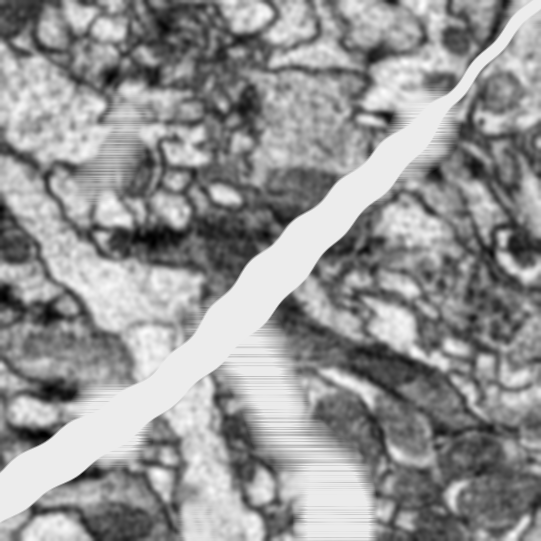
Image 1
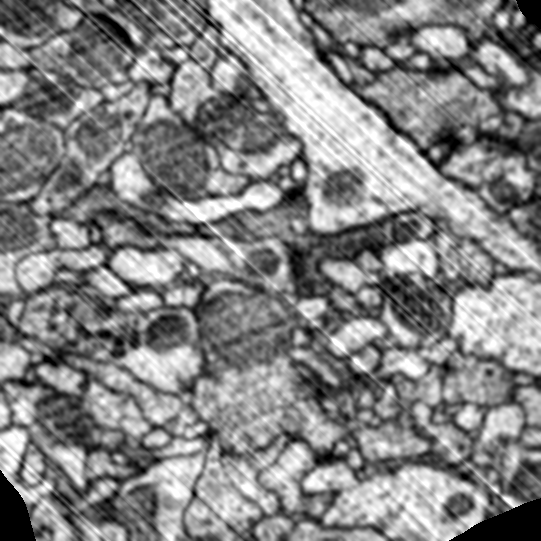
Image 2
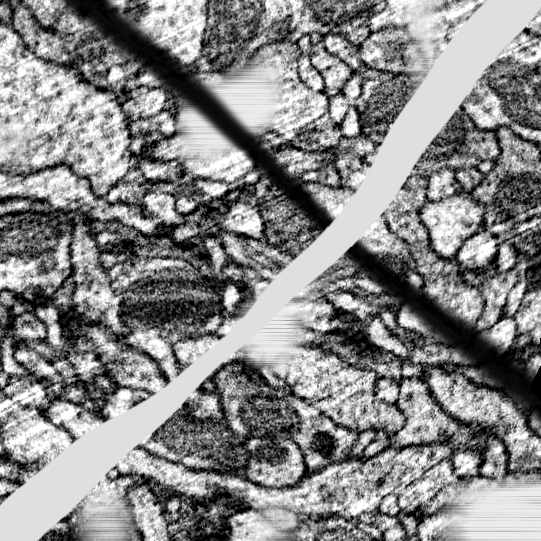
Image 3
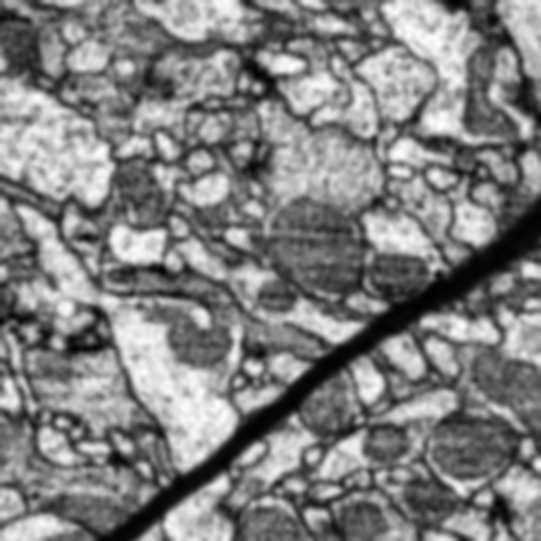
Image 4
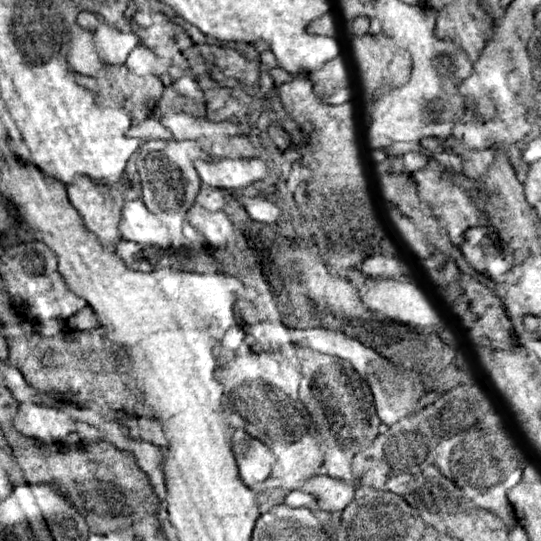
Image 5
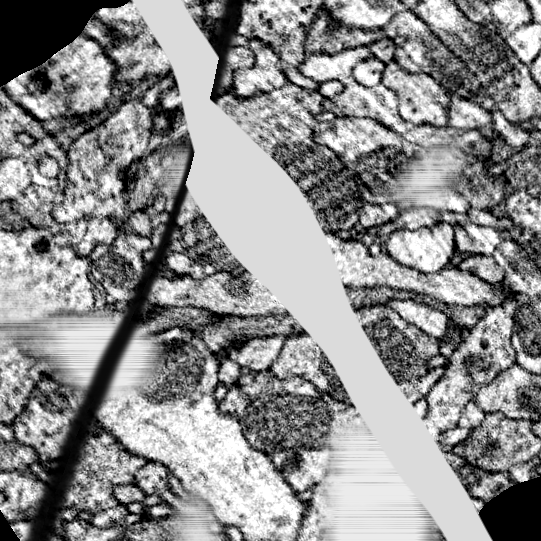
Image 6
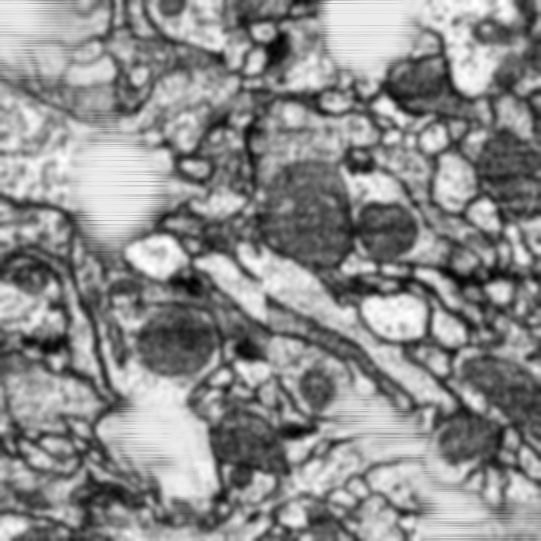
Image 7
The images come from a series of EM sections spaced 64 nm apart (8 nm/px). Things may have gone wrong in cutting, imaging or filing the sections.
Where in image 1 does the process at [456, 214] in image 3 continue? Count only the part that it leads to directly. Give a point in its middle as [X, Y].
[462, 170]

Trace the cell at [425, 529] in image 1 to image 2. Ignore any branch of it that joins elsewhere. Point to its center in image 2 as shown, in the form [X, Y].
[56, 99]

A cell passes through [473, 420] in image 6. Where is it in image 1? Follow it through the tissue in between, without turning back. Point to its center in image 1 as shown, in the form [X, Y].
[384, 508]

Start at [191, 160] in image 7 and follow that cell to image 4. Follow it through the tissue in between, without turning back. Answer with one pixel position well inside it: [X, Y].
[200, 160]

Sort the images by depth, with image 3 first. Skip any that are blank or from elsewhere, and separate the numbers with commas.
3, 7, 6, 4, 2, 5, 1

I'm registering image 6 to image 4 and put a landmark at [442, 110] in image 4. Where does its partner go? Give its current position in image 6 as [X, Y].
[338, 16]

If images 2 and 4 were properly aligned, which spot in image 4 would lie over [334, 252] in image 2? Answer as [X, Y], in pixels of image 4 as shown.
[199, 277]

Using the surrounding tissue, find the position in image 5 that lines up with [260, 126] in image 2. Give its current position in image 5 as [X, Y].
[247, 403]

